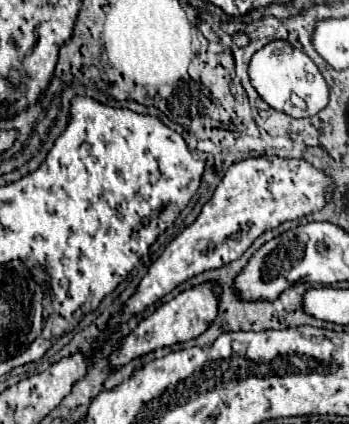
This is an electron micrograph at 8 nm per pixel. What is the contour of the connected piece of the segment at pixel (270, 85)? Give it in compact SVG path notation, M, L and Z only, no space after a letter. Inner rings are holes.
M271 40L269 44L265 44L261 50L257 50L253 54L253 58L249 62L249 78L251 78L251 84L257 90L257 94L271 108L275 108L283 114L289 114L293 118L315 116L329 102L327 84L325 84L323 76L319 74L317 66L313 64L313 60L305 52L297 50L295 46L291 46L285 40ZM295 98L299 98L305 108L297 108L297 104L293 102Z

